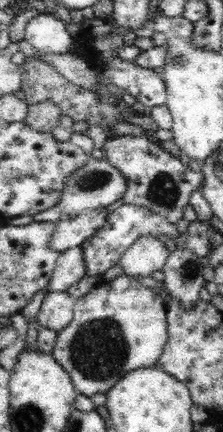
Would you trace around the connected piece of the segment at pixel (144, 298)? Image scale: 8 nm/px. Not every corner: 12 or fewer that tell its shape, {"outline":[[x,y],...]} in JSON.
{"outline":[[122,274],[76,299],[53,360],[78,394],[156,366],[163,292]]}

